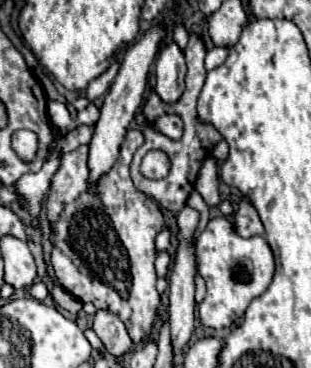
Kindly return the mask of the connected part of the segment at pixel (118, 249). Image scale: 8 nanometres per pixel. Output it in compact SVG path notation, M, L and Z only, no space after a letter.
M128 130L126 138L120 146L120 156L116 158L110 172L100 176L98 182L90 182L88 170L88 146L78 146L72 152L60 156L60 166L50 180L50 192L46 198L46 218L50 222L52 234L52 254L50 264L54 268L54 276L58 284L76 296L82 302L92 302L96 308L110 310L120 316L126 324L130 338L134 342L142 342L156 320L156 310L160 306L160 294L156 290L156 272L154 272L154 240L156 234L164 228L164 216L154 202L154 198L136 190L130 178L130 162L136 148L144 142L140 130Z

